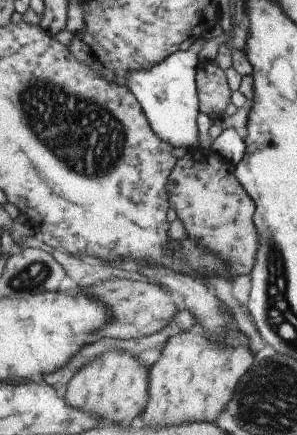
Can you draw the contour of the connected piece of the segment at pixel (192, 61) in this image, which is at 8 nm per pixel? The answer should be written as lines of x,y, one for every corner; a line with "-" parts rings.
203,35
194,39
191,47
185,51
176,51
162,62
149,67
129,71
125,83
129,91
139,102
139,107
146,114
147,123
155,135
169,143
169,147
185,148
186,150
200,148
196,117
198,113
198,95
195,85
195,72
200,64
197,53
203,47

